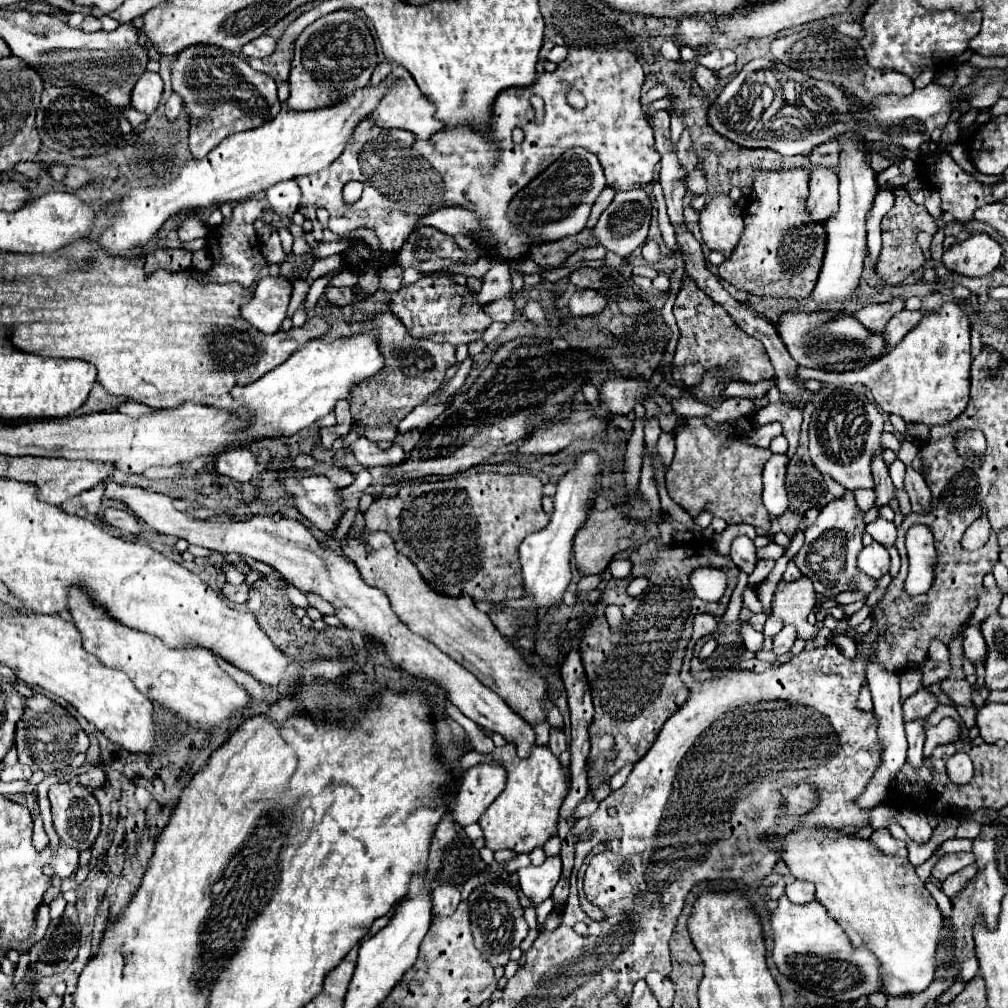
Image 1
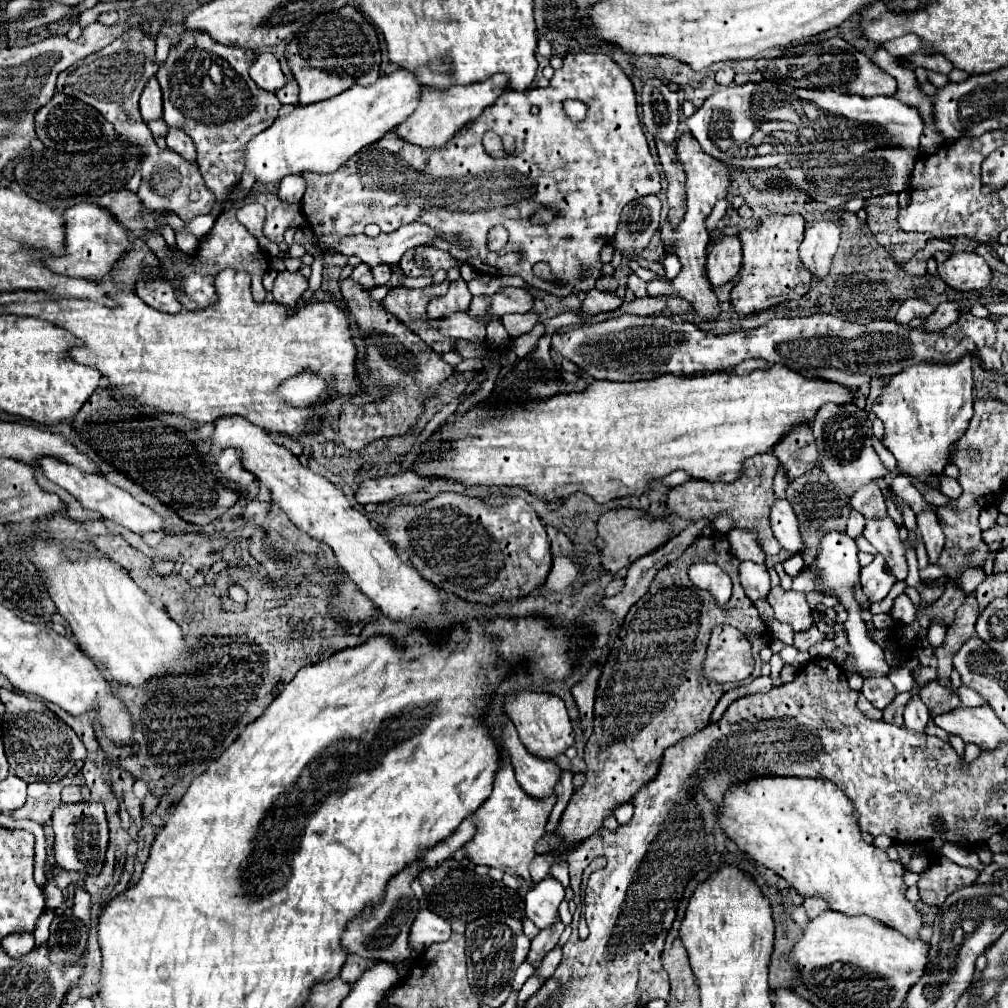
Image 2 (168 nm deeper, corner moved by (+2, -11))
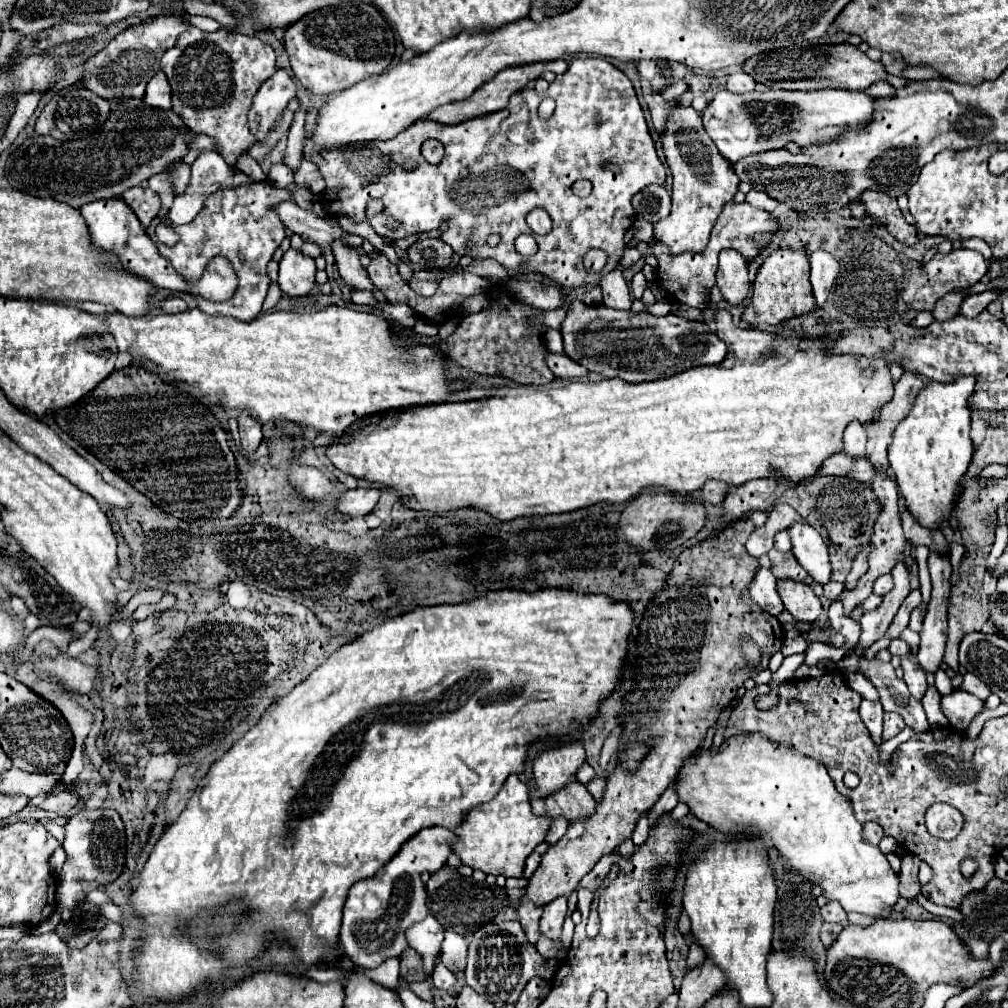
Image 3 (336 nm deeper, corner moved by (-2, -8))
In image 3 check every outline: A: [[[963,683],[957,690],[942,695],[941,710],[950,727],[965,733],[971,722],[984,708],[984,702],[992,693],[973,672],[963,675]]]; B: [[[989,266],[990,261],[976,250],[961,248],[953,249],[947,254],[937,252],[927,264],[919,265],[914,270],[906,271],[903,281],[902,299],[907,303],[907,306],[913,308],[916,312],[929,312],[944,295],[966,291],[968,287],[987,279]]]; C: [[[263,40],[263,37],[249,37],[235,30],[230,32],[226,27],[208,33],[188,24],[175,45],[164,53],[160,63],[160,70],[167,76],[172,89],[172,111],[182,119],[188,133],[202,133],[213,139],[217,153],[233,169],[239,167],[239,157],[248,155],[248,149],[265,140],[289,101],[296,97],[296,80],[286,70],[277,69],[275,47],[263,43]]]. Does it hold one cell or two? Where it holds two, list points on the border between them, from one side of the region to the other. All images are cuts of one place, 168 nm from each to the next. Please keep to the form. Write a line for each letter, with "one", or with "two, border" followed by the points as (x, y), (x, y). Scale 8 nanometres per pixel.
A: two, border (957, 690), (960, 689), (975, 694), (984, 701)
B: one
C: two, border (276, 68), (272, 75), (258, 87), (247, 113), (248, 125), (258, 141)

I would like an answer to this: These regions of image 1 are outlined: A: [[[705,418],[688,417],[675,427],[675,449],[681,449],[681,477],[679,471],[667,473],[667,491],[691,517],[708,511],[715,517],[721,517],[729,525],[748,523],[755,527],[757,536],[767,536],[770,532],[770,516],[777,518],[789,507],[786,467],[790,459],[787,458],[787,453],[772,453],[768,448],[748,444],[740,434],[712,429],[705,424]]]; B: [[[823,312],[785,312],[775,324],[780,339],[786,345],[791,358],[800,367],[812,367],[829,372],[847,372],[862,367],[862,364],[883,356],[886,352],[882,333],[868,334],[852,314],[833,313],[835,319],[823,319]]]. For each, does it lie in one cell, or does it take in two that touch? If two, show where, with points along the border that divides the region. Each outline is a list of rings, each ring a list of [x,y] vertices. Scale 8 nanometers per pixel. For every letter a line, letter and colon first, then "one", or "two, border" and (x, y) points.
A: two, border (772, 453), (763, 464), (761, 471), (761, 501), (770, 515)
B: one

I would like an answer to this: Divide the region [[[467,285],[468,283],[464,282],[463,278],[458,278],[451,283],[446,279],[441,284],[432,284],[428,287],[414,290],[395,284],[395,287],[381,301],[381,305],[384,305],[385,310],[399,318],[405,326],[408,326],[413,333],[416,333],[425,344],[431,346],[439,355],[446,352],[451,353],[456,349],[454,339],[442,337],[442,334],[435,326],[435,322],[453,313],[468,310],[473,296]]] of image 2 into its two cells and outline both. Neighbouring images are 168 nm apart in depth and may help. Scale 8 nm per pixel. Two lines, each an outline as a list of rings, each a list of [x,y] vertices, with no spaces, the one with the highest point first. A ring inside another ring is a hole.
[[[463,278],[451,282],[444,296],[429,301],[426,308],[427,316],[438,322],[453,313],[467,311],[473,299],[467,285]]]
[[[447,279],[441,284],[432,284],[414,290],[395,284],[395,287],[381,301],[381,305],[384,305],[385,310],[399,318],[439,355],[451,353],[456,349],[454,339],[442,337],[435,326],[435,321],[429,318],[426,312],[429,301],[433,301],[433,298],[438,296],[444,296],[448,286],[450,281]]]

